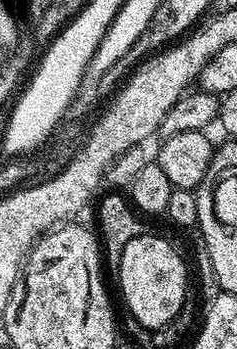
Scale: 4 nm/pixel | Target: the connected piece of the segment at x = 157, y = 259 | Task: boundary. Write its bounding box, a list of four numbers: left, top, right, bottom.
[116,233,187,331]

